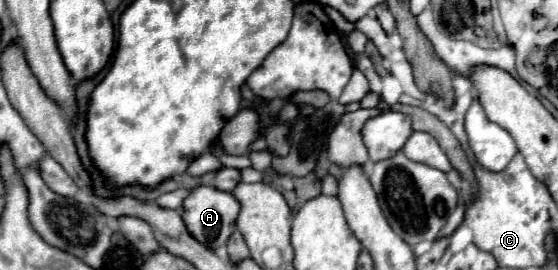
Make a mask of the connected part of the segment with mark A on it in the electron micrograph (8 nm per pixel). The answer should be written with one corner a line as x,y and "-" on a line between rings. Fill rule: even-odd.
198,187
184,199
182,221
188,229
188,233
198,243
202,243
210,249
218,249
218,247
224,247
226,241
230,239
230,235
234,233
234,229
236,229
234,223
236,223
238,211
240,211
240,205
236,203
236,199
232,199
232,193
216,191
214,187

